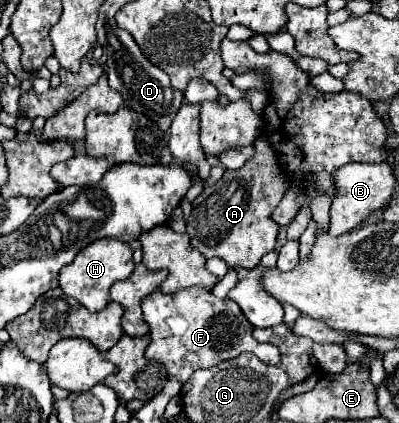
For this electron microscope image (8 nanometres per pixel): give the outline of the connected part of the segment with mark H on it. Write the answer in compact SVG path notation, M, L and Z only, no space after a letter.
M99 239L87 247L83 247L83 251L77 253L75 261L61 269L59 283L61 283L61 289L69 297L77 299L83 307L87 307L91 311L99 311L109 303L109 287L115 281L127 279L131 275L133 267L135 267L133 251L127 243L123 243L119 239Z

